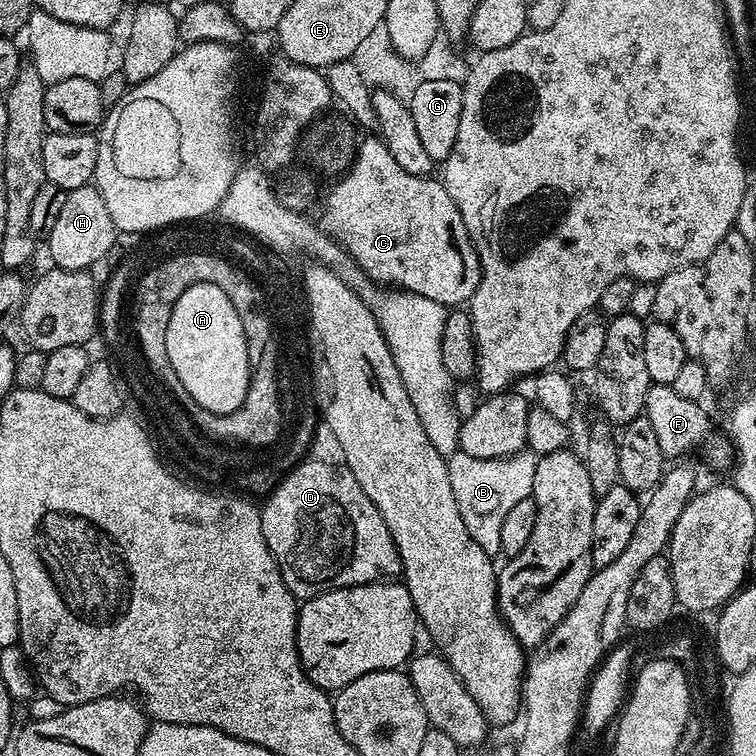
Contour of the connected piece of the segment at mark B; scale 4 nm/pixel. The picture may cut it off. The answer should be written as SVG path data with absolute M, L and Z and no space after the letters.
M458 450L447 457L448 477L450 486L454 486L458 514L462 514L466 530L470 530L470 538L482 546L487 556L496 558L501 555L502 522L506 514L517 502L522 502L522 498L532 495L537 459L536 453L531 450L515 452L506 458L474 458Z

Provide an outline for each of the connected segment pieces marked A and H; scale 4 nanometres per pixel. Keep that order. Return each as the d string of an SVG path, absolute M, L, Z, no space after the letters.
M196 283L180 295L178 302L174 302L174 314L170 314L170 322L166 326L166 358L170 358L170 366L178 382L186 386L188 395L196 396L201 404L207 404L208 408L216 411L236 407L244 396L244 387L250 373L244 323L245 317L238 314L234 302L226 298L222 289L213 284Z
M95 183L78 186L67 193L58 218L54 219L52 228L46 232L48 238L48 256L57 268L78 270L91 269L113 251L112 243L118 237L118 229L106 210L106 202L96 189Z

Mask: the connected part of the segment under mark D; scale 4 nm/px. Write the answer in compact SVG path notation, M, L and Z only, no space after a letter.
M311 458L296 464L295 467L280 480L276 487L268 493L260 508L260 517L262 518L262 534L266 538L266 546L270 546L270 554L274 554L274 558L278 562L280 573L286 582L286 586L298 598L317 596L318 594L329 592L335 588L353 588L359 584L374 584L380 581L388 582L401 575L400 554L396 549L394 538L382 518L382 514L378 510L378 506L374 506L374 502L370 502L366 490L362 490L362 486L358 486L358 478L354 478L354 474L345 465L327 464L326 462L316 461Z

